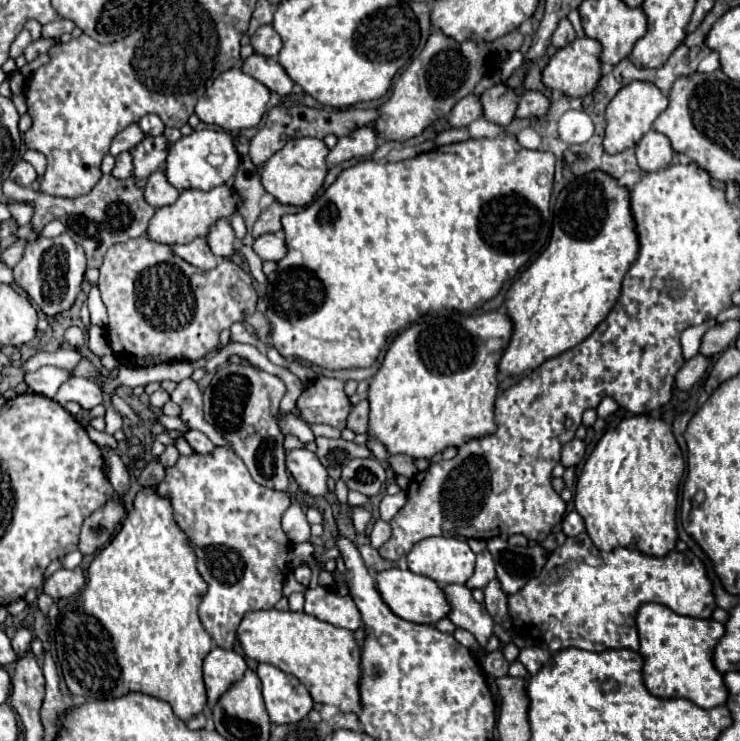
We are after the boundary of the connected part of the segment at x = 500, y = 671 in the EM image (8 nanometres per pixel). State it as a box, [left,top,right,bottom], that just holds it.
[482,650,510,678]

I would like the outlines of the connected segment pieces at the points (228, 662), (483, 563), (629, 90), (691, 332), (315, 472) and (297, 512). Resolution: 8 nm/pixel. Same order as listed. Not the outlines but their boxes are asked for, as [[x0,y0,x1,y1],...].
[[204,646,246,708],[466,550,496,588],[604,82,668,154],[680,320,716,360],[286,448,328,496],[282,502,310,544]]

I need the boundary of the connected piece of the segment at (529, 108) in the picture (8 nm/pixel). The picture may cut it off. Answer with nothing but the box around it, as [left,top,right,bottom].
[516,92,550,118]

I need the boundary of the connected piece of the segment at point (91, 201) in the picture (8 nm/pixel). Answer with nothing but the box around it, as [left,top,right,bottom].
[2,174,156,268]

